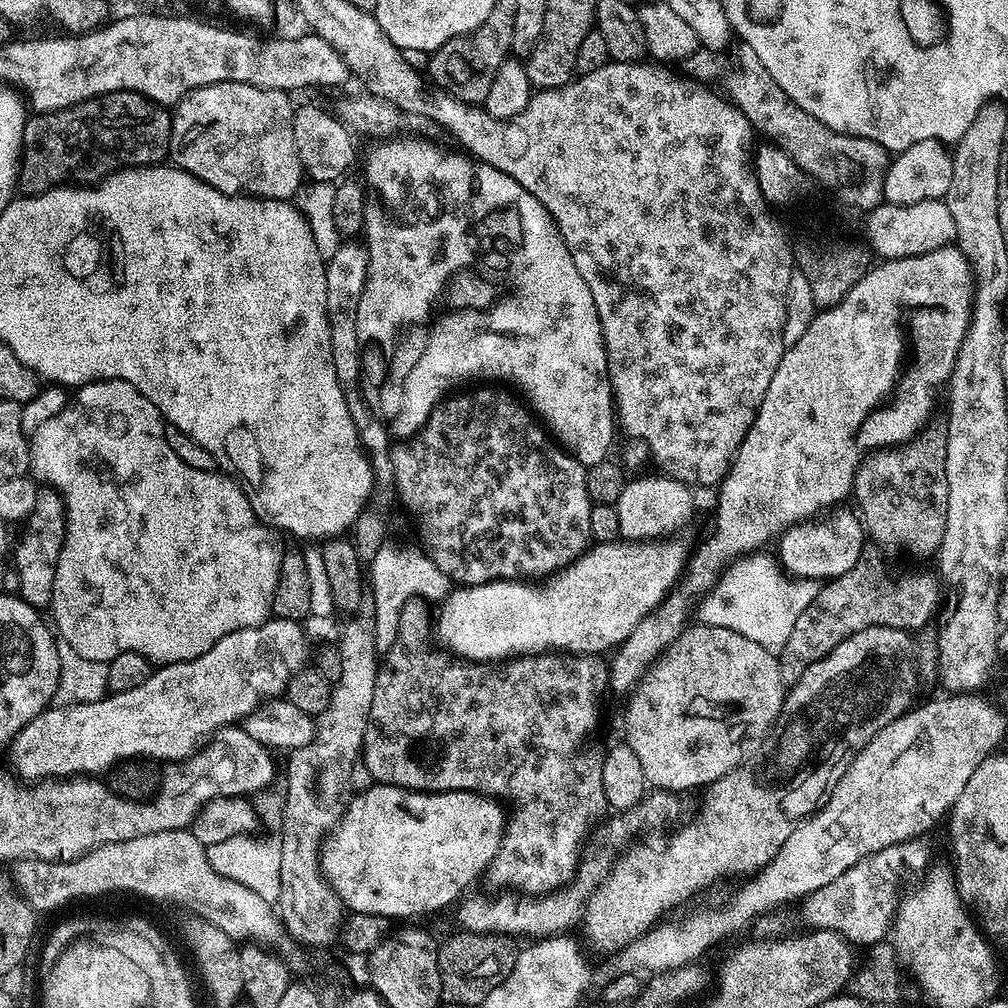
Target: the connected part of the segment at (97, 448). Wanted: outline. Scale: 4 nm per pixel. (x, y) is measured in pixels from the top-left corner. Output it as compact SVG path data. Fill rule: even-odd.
M97 380L94 384L83 385L68 407L54 414L54 418L43 426L38 426L30 438L31 475L60 493L64 500L64 512L68 516L68 529L64 531L64 545L56 563L54 594L50 605L52 616L56 619L54 628L59 635L60 632L64 635L65 642L72 647L69 649L75 655L89 662L107 662L118 658L118 654L133 652L145 656L156 666L180 664L184 660L198 658L226 634L234 634L243 628L258 628L272 616L272 603L276 601L276 588L280 585L280 570L284 566L285 554L285 549L280 548L279 538L275 536L277 533L258 515L255 503L239 479L231 475L223 476L220 470L195 468L187 464L173 450L169 433L164 433L164 428L166 421L154 402L143 396L130 381Z

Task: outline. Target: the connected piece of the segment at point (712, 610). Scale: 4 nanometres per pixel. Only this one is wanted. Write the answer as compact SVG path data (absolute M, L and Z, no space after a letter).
M749 554L737 558L719 573L718 579L704 593L700 604L699 623L709 624L715 628L734 630L750 642L758 642L766 651L779 653L780 647L790 638L794 622L798 616L813 602L818 589L817 581L797 578L789 574L775 559L764 554Z

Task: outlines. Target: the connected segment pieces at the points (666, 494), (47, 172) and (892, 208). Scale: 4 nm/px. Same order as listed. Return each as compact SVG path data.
M667 474L655 475L644 476L641 480L629 479L622 490L622 498L615 504L620 534L625 541L655 540L676 534L692 516L693 489Z
M107 92L104 96L93 96L91 100L83 100L77 104L72 104L69 108L60 108L57 112L41 112L32 114L24 122L24 146L20 158L20 171L18 173L18 184L25 193L35 194L38 192L48 192L57 186L68 186L73 182L99 182L105 176L110 176L114 172L119 172L122 168L133 166L156 166L169 159L170 134L172 133L172 117L169 109L162 104L155 104L148 96L140 92Z
M943 199L915 202L914 205L885 202L871 209L867 216L867 243L871 251L884 260L901 260L911 256L930 254L939 248L949 247L956 239L954 218L950 218L950 210Z

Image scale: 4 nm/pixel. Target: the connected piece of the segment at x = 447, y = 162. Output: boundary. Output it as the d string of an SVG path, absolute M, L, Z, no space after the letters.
M400 140L397 144L384 144L381 148L374 149L373 152L369 154L368 161L364 164L364 172L368 175L369 180L367 180L367 183L370 185L370 188L370 183L372 183L373 190L380 195L381 200L380 212L374 213L375 211L373 211L366 220L366 237L368 236L368 240L366 239L366 247L368 249L368 277L364 283L364 288L360 292L358 314L356 315L358 342L360 343L361 351L360 366L362 369L362 385L364 384L364 396L368 399L364 399L367 407L371 409L373 415L375 415L380 423L387 429L389 437L407 438L415 436L416 430L423 426L424 421L427 420L433 407L439 404L441 400L445 399L446 393L449 390L460 386L455 386L455 384L460 384L463 380L476 380L472 382L504 382L500 380L509 380L510 383L517 384L517 386L528 395L529 401L527 400L527 403L530 405L531 411L543 421L547 431L551 433L551 435L555 437L565 449L567 449L578 463L587 466L594 462L602 462L603 460L609 459L611 452L608 451L612 448L612 435L614 435L615 432L618 432L618 420L614 415L612 379L608 376L608 355L606 354L606 346L604 345L604 335L602 334L600 319L598 318L598 310L594 304L594 294L590 294L590 286L586 286L586 278L582 278L582 274L578 274L578 266L574 266L574 258L570 254L570 250L562 238L560 227L556 225L556 221L552 219L552 215L542 206L542 202L538 202L538 198L534 198L534 194L530 194L526 191L526 189L524 189L513 176L502 174L502 170L498 170L489 164L475 164L467 155L464 156L447 156L438 145L431 144L428 140Z

